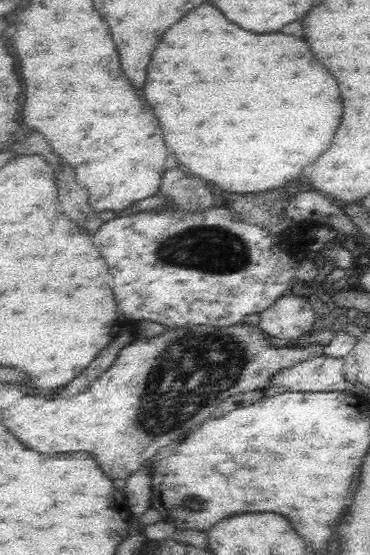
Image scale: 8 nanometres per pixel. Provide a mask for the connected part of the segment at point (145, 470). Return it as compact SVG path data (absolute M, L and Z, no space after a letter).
M146 463L138 468L125 482L125 498L131 518L139 518L151 506L151 482L154 470Z

